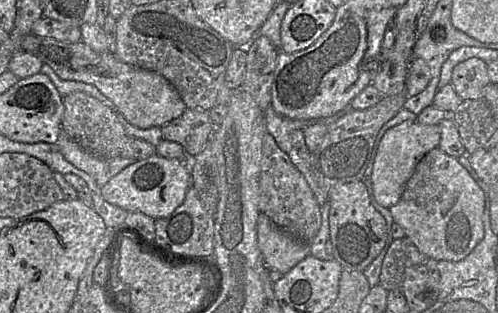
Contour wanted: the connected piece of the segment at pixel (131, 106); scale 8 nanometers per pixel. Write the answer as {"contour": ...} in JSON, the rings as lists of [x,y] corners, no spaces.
{"contour":[[[30,33],[23,37],[21,49],[50,66],[63,80],[81,81],[95,86],[116,105],[129,123],[140,129],[161,127],[178,118],[186,109],[177,90],[159,73],[129,65],[111,52],[96,52],[83,41],[62,42]]]}

